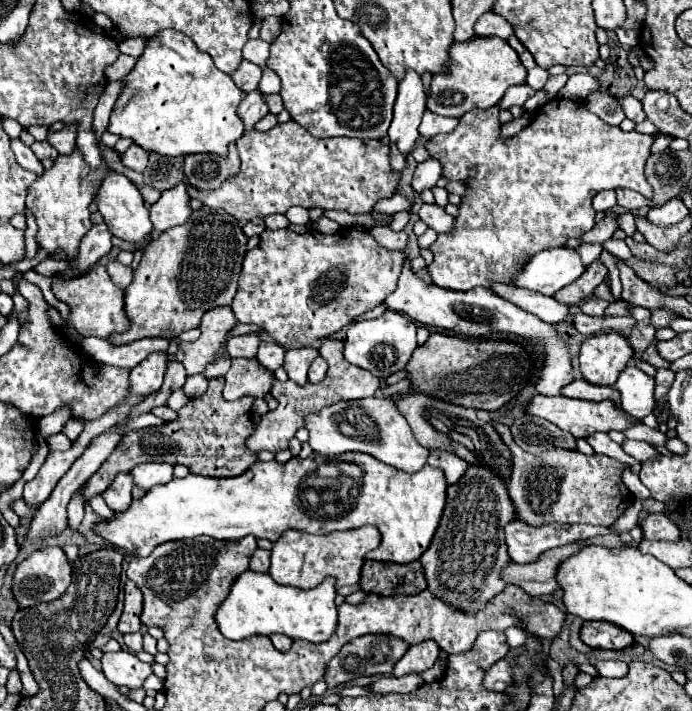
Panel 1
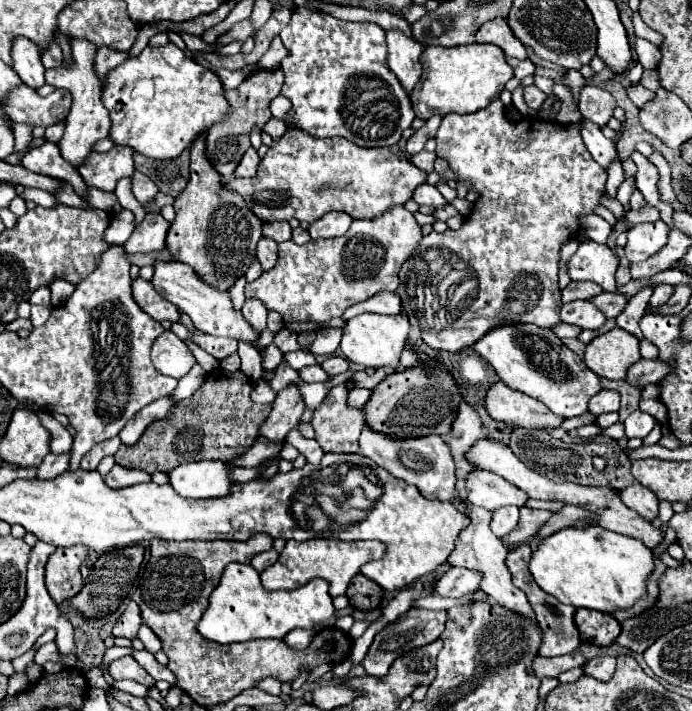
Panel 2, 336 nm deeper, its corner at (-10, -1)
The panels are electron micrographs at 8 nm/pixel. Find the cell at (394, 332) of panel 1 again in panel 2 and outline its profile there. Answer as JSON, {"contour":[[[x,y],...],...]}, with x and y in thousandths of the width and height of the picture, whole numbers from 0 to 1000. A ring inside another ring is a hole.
{"contour":[[[525,440],[516,443],[510,449],[504,449],[496,457],[496,474],[493,474],[493,494],[499,499],[499,505],[519,511],[525,516],[553,516],[553,513],[565,513],[574,516],[577,513],[577,499],[585,491],[585,480],[591,474],[591,451],[585,443],[542,443],[542,440]]]}

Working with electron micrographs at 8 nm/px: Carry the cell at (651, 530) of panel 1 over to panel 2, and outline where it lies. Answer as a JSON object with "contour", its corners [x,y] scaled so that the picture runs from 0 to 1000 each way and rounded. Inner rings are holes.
{"contour":[[[915,679],[915,682],[903,685],[903,688],[897,688],[897,691],[895,691],[895,699],[897,699],[897,705],[900,705],[909,716],[921,719],[929,730],[944,733],[944,730],[949,727],[952,705],[949,705],[949,699],[947,699],[935,685],[929,685],[926,679]]]}

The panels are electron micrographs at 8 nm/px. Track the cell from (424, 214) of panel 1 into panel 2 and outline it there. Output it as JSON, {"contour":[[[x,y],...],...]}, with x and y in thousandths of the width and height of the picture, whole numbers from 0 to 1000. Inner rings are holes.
{"contour":[[[605,260],[600,269],[597,269],[597,283],[603,283],[605,288],[629,288],[632,294],[637,294],[646,283],[643,277],[634,271],[634,266],[629,260]]]}

